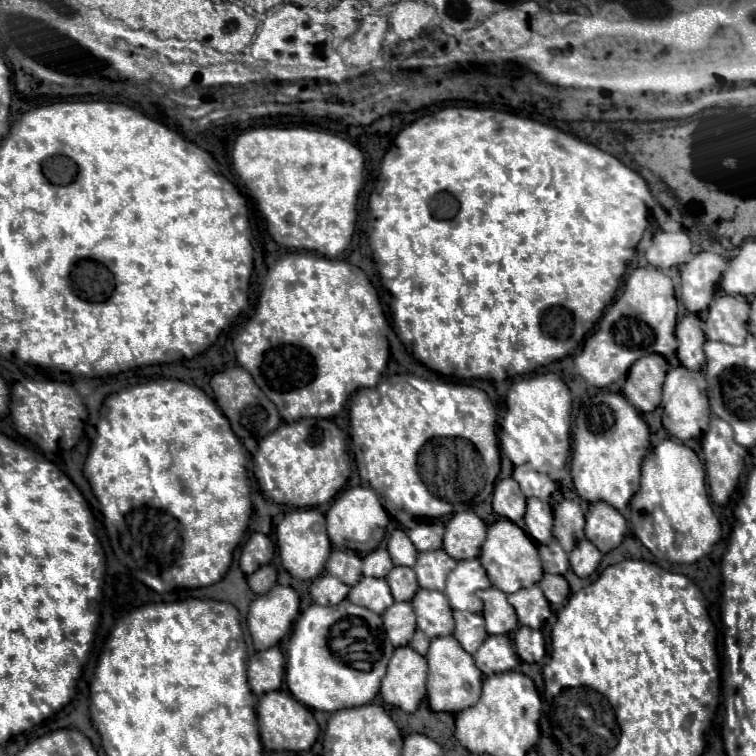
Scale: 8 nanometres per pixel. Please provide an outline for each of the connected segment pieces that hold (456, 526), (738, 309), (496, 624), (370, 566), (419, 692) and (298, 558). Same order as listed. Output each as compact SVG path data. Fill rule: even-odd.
M456 513L446 523L444 535L444 551L454 559L476 559L480 555L480 547L486 539L486 525L474 513Z
M722 295L714 299L708 307L706 315L706 339L730 343L730 345L742 345L748 331L748 313L750 305L744 297L734 295Z
M490 587L482 591L484 601L484 619L486 619L486 631L490 635L504 635L518 629L518 619L514 613L514 607L508 603L506 593L502 593L496 587Z
M376 549L372 553L368 553L364 557L364 567L362 567L362 573L366 577L386 577L392 569L392 561L390 561L390 555L386 553L386 549Z
M408 645L398 647L382 679L382 699L406 713L414 713L426 697L426 673L428 665L420 653Z
M302 509L302 511L290 511L284 515L284 519L276 525L276 545L280 551L282 567L296 579L312 581L316 579L328 561L330 555L330 539L326 533L326 519L316 509Z

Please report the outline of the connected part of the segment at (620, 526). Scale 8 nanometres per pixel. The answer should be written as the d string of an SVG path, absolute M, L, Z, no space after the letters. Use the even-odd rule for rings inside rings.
M594 503L586 513L586 537L600 553L618 547L626 535L626 519L608 503Z

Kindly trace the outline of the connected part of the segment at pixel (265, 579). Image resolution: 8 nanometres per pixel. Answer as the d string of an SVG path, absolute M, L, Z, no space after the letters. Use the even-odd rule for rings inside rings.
M262 565L258 571L248 575L248 585L254 593L268 593L276 583L276 569L272 565Z

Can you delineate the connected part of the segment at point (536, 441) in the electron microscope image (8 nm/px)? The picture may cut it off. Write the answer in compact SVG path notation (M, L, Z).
M534 375L516 381L508 391L508 413L500 425L500 447L514 465L528 463L540 473L562 469L570 451L572 397L566 383L554 375Z

